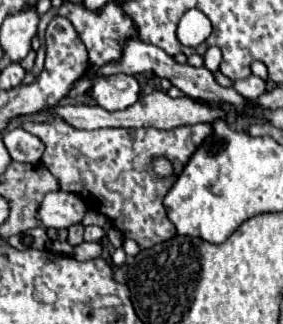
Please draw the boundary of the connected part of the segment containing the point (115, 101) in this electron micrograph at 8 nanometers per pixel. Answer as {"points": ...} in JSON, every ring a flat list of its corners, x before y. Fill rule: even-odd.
{"points":[[111,75,99,77,91,89,93,99,107,111,127,109,139,99,139,83,131,75]]}

